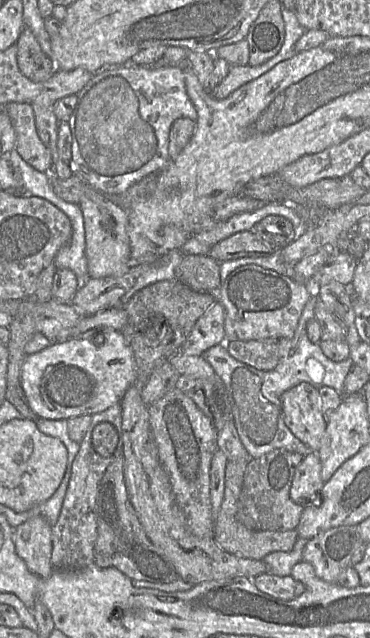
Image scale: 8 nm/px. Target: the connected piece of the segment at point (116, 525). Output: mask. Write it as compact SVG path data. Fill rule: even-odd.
M122 456L107 467L99 482L96 513L97 539L94 545L94 564L97 567L116 568L131 581L172 583L180 579L171 561L149 540L139 522L127 493Z

